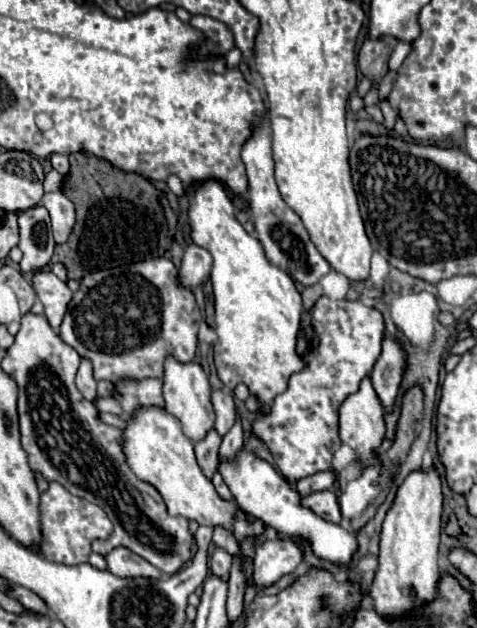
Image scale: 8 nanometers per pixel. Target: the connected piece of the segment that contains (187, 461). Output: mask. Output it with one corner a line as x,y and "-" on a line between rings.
159,407
141,409
135,421
129,419
129,427
123,431
123,447
125,447
127,463
133,469
133,473
141,481
151,483
161,493
169,509
169,515
181,515
189,521
197,521
199,525
229,527
237,543
241,543
241,539
249,535
249,539
253,539
253,545
255,545
257,535
265,531
265,525
261,523
261,519
251,521
247,513
237,505
235,499
225,501
217,495
213,481
205,477
201,467
197,467
193,441
181,431
181,423
173,415
169,415
165,409
159,409

